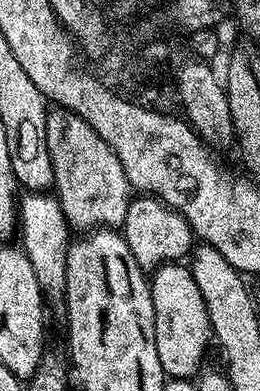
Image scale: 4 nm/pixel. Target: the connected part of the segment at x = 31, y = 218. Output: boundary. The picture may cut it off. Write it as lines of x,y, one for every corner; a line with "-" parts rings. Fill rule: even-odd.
25,191
18,200
18,237
24,252
30,258
30,266
34,266
34,275
38,278
38,286
44,289
44,299
57,310
64,307
64,291
66,290
66,254
70,243
68,220
60,208
55,195
48,192

